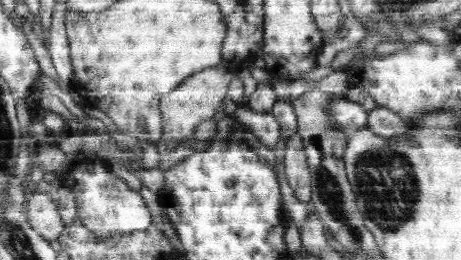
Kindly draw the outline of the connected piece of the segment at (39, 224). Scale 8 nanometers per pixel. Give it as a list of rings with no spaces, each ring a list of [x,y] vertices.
[[[36,190],[26,203],[25,213],[29,225],[45,240],[58,240],[63,234],[64,221],[60,217],[56,203],[47,192]]]

